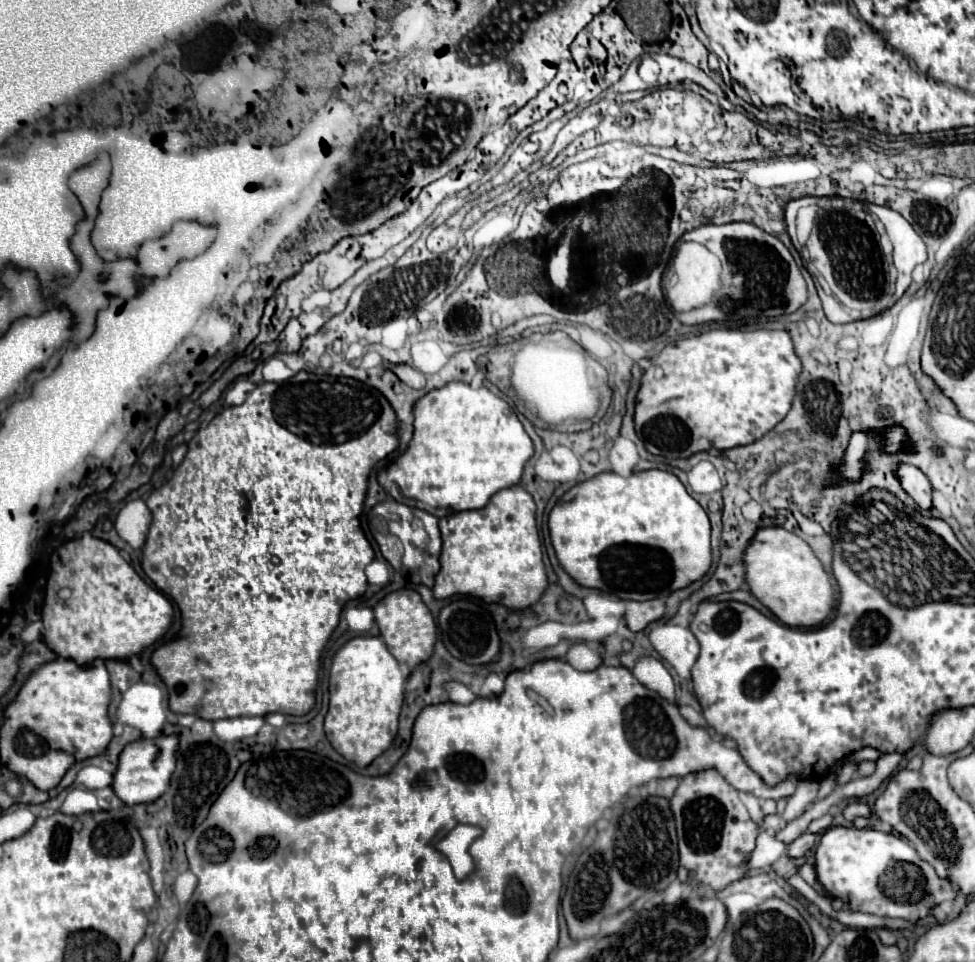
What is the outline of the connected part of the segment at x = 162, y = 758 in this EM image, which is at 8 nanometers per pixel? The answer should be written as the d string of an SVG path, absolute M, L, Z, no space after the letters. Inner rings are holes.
M157 736L151 740L141 738L127 744L119 754L117 770L113 772L111 788L117 794L117 798L121 798L127 806L157 800L167 790L171 772L175 768L175 750L177 750L177 736Z

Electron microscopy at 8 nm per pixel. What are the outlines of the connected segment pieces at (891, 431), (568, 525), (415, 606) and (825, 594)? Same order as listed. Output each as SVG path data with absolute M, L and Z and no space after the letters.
M887 428L887 430L883 432L883 438L881 438L883 450L895 452L895 450L903 444L903 440L905 440L905 432L903 432L901 428Z
M645 470L627 478L601 472L567 490L549 512L549 536L563 570L581 586L615 594L623 600L667 598L671 592L703 578L711 566L711 526L679 478L665 470Z
M401 588L401 590L395 590L395 592L387 594L373 608L375 622L379 626L383 642L387 644L387 648L395 656L395 660L397 662L405 662L409 668L415 668L419 662L425 662L431 656L433 644L435 644L435 638L437 638L435 620L431 616L429 608L419 598L421 596L415 590Z
M761 526L743 552L745 580L751 594L787 626L817 626L833 608L833 588L827 572L809 544L783 526Z

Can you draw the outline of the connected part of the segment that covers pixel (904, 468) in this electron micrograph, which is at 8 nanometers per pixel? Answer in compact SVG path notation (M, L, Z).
M899 462L895 476L901 482L903 490L919 504L919 508L931 508L931 484L919 468Z

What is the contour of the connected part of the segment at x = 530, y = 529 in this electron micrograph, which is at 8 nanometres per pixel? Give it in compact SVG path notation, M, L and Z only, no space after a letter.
M519 484L503 488L495 492L489 500L489 504L481 510L463 510L455 512L451 516L443 516L439 520L441 530L441 570L435 576L433 594L435 598L449 598L453 594L471 594L479 596L485 602L501 602L507 608L523 610L527 606L533 606L543 590L547 588L547 576L541 556L541 542L535 528L535 502L527 490L523 490Z

